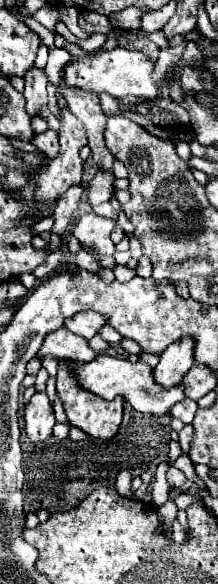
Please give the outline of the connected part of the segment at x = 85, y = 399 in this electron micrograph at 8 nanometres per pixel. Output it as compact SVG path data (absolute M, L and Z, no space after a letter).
M60 367L56 377L58 397L64 405L66 417L70 423L94 439L112 439L122 421L122 405L124 399L116 397L114 401L106 401L96 397L74 383L68 369Z

